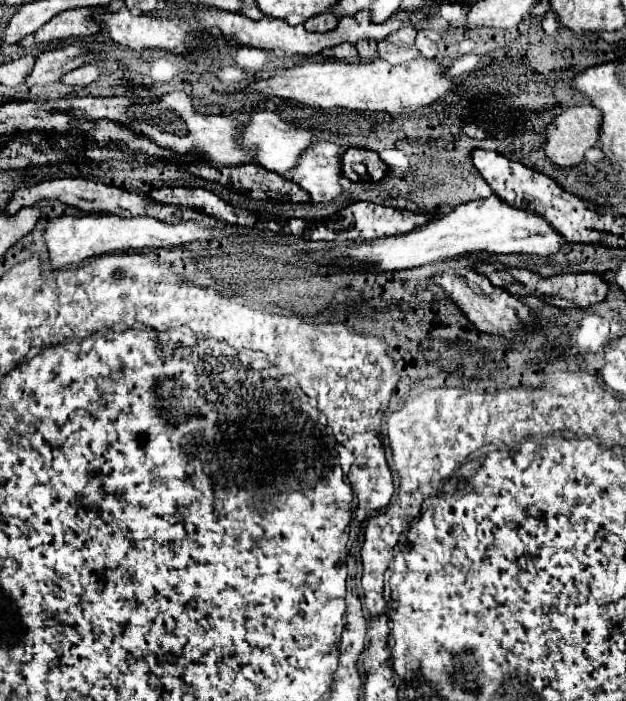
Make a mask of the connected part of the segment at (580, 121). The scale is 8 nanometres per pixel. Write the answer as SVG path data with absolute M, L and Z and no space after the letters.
M590 103L570 107L546 129L546 155L560 167L574 167L584 159L586 149L598 143L602 111Z

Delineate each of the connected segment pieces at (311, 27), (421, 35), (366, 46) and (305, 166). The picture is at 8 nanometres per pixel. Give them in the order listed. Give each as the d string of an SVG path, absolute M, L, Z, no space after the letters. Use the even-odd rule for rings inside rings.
M324 11L322 15L310 17L310 19L304 23L304 27L306 27L308 31L328 31L328 29L334 29L336 23L338 23L336 15L334 15L332 11Z
M418 31L418 35L416 35L416 49L418 49L422 55L428 55L428 57L436 57L436 55L438 55L436 43L434 43L432 39L428 39L424 31Z
M362 39L354 47L362 59L372 59L376 55L376 41L374 39Z
M314 139L300 155L296 167L288 171L288 179L300 185L314 203L332 201L340 191L340 155L342 147L336 143Z

